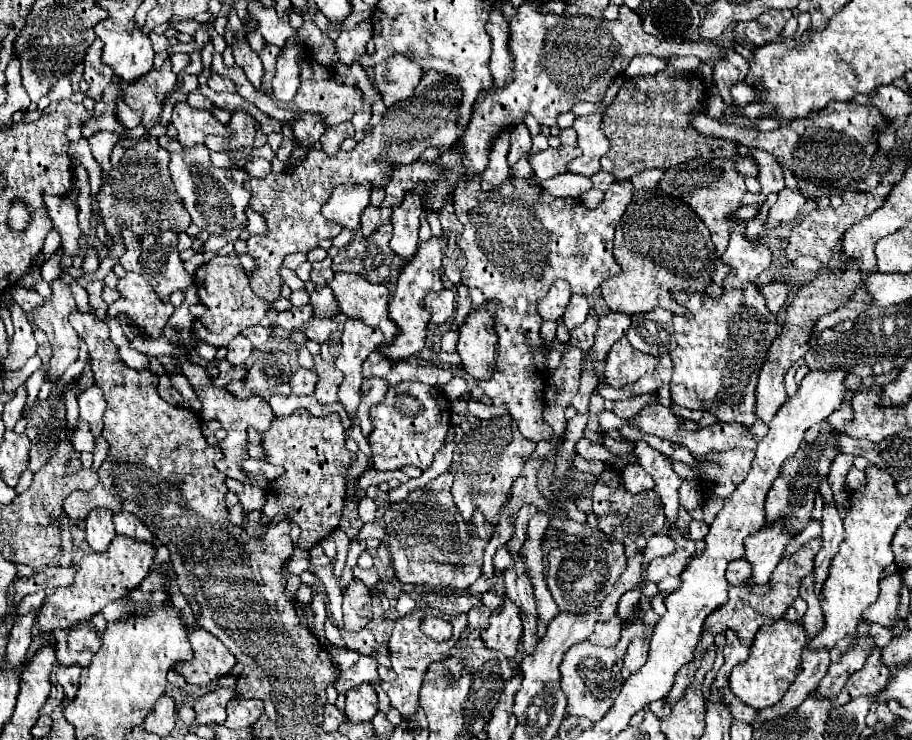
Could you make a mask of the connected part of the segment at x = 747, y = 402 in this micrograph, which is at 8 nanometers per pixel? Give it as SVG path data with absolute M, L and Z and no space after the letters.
M724 287L722 297L712 298L706 293L679 292L672 297L688 307L694 315L694 321L674 321L674 333L676 333L676 349L670 351L670 357L674 361L674 375L670 381L672 399L688 409L700 409L704 401L704 409L712 411L718 421L736 421L744 425L754 425L756 421L756 379L758 371L764 365L768 343L776 337L778 323L776 315L772 315L766 309L766 301L760 295L756 287Z

